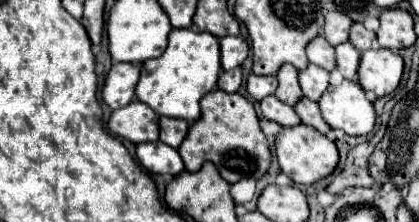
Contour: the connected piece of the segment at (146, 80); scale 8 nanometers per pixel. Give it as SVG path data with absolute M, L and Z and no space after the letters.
M173 29L169 33L169 45L163 55L141 65L141 79L135 87L135 97L157 111L157 115L177 117L193 123L201 115L199 101L203 95L215 89L219 71L221 59L217 37L197 29Z

